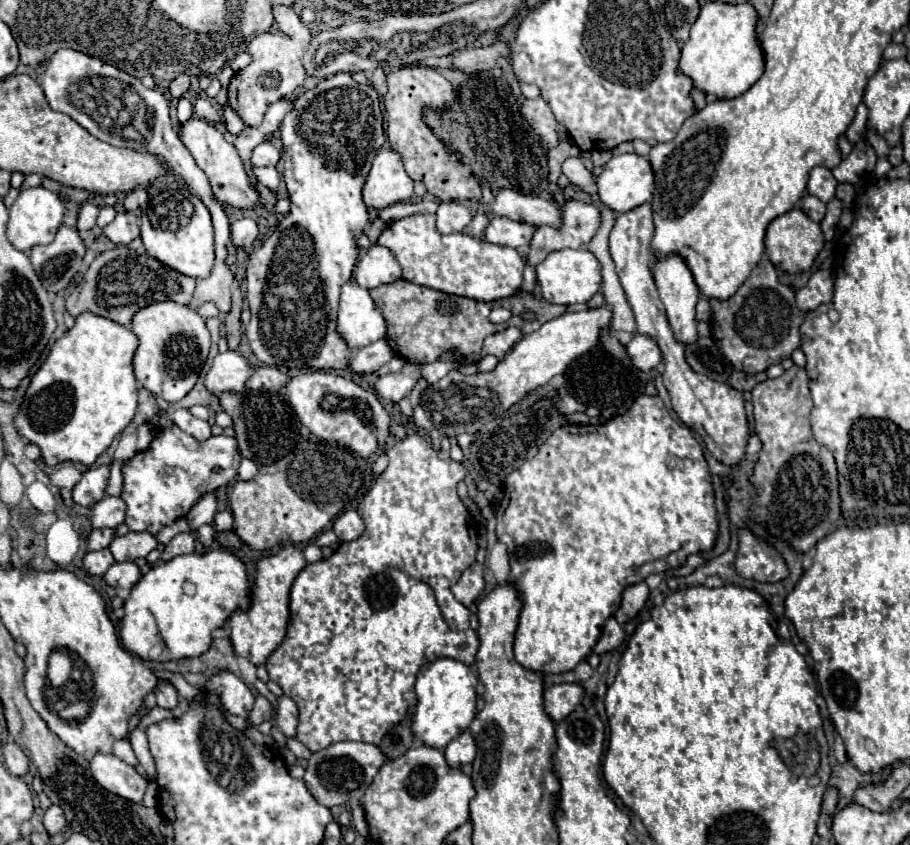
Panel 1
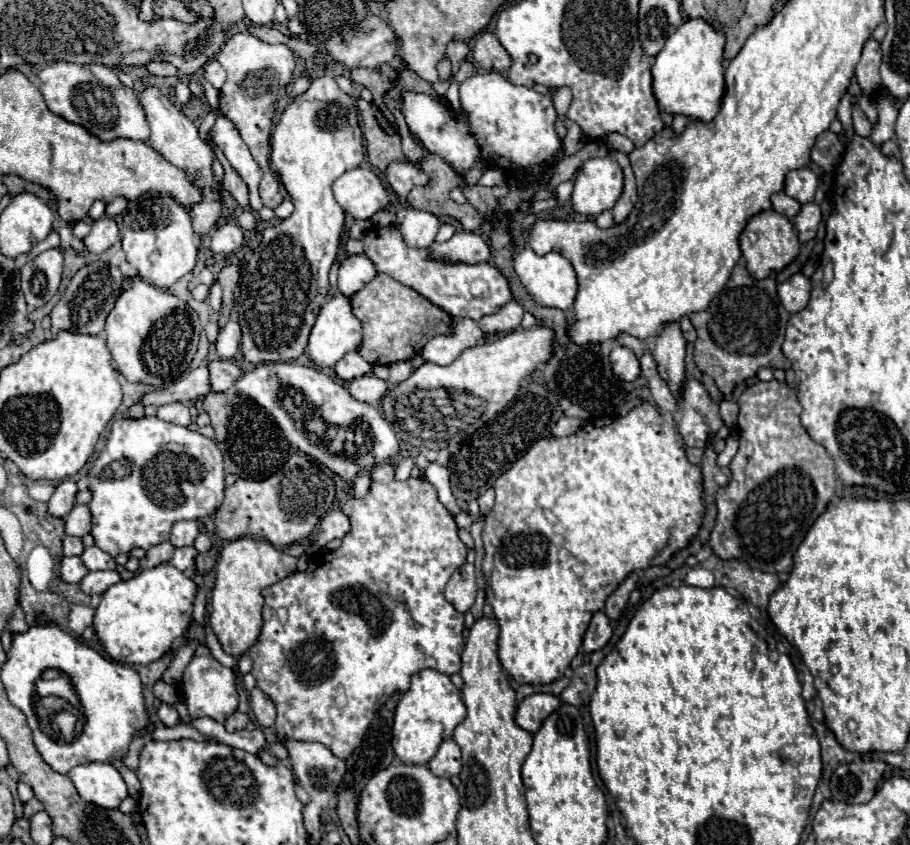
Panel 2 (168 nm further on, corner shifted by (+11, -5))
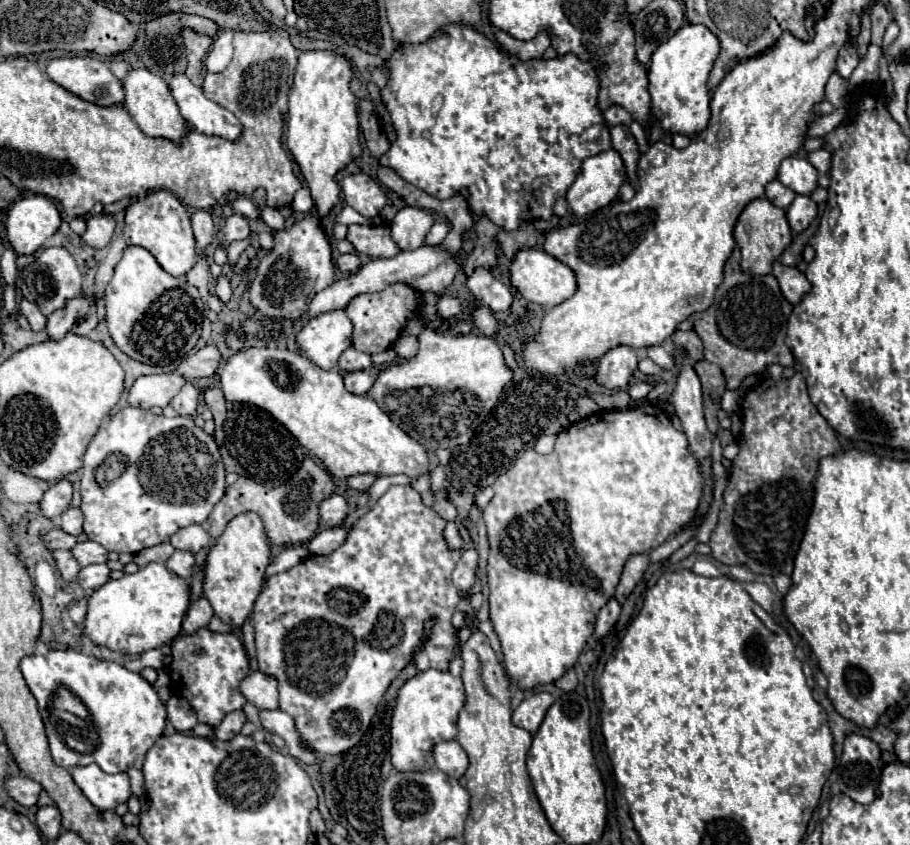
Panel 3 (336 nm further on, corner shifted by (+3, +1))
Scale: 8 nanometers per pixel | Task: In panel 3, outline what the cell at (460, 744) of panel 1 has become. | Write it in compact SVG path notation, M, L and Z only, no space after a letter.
M457 740L439 742L433 750L433 756L437 768L453 778L461 778L469 766L469 758Z

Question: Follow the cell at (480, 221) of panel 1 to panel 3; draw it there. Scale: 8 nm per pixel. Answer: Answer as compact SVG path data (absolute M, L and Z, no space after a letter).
M437 222L433 228L431 228L431 232L427 234L427 240L425 240L425 244L441 244L443 240L445 240L445 236L449 234L449 224L445 224L445 222Z

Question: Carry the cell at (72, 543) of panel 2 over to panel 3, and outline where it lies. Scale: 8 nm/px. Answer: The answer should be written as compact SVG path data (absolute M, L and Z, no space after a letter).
M55 528L55 530L51 530L51 532L45 534L45 544L47 544L49 550L57 550L57 548L71 550L77 544L77 538L71 536L71 534L67 534L61 528Z

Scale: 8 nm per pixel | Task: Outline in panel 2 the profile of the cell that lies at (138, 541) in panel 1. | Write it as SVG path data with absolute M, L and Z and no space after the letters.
M97 546L85 548L85 552L81 552L79 558L89 570L113 570L115 568L115 560L103 550L99 550Z

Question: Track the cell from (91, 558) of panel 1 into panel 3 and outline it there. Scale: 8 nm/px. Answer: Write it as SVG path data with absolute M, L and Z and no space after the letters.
M55 550L53 556L55 556L55 560L57 560L57 568L59 568L59 572L61 572L61 578L63 578L65 582L77 580L77 574L79 574L81 566L79 566L77 560L73 558L71 550Z

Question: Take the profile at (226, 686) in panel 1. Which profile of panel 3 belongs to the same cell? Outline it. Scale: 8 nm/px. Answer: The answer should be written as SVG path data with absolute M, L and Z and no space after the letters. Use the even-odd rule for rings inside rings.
M201 628L193 636L177 636L171 646L173 664L169 666L169 678L173 682L173 694L181 694L189 700L199 722L215 728L229 712L243 708L247 700L241 694L239 684L249 674L249 660L237 634L215 634L207 628ZM195 648L201 648L201 654L197 654Z

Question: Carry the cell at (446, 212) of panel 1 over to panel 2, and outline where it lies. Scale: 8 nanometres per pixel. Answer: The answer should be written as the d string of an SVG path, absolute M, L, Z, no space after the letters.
M401 208L397 212L397 230L401 232L409 248L427 248L439 230L437 216L429 212L419 212L413 208Z

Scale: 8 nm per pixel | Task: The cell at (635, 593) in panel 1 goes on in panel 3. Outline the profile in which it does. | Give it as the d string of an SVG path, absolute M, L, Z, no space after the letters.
M635 554L633 558L627 560L625 570L623 570L623 576L619 580L619 586L615 590L615 600L619 604L623 604L627 600L627 596L633 592L633 588L637 586L637 582L643 578L647 566L649 566L647 554Z

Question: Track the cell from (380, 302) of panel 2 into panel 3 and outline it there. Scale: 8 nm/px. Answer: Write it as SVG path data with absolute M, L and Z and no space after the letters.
M397 282L387 286L381 292L359 294L347 304L347 314L355 326L353 330L353 348L365 354L377 354L389 350L401 336L405 322L413 316L419 316L419 308L425 304L419 290L409 286L407 282Z

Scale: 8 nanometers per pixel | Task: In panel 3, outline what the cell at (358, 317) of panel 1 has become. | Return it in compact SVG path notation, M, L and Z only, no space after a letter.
M345 308L323 312L307 322L297 334L297 344L323 370L333 370L339 356L351 346L353 322L347 318Z

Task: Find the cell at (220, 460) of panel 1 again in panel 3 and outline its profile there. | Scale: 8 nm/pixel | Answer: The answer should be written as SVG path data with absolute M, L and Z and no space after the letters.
M127 406L123 410L119 410L107 424L103 424L97 432L97 436L93 438L93 442L89 444L87 452L85 452L85 464L83 464L83 472L81 472L81 510L85 514L85 524L83 530L89 536L89 540L95 540L99 544L103 544L107 550L115 550L115 552L131 552L137 554L143 548L151 548L157 546L161 542L167 542L179 528L189 526L193 522L201 524L207 520L209 512L215 508L215 504L225 496L225 466L223 466L223 456L213 440L213 436L209 436L203 428L197 428L195 422L191 418L185 416L175 416L175 418L167 418L163 414L153 414L151 410L143 410L143 408L133 408Z

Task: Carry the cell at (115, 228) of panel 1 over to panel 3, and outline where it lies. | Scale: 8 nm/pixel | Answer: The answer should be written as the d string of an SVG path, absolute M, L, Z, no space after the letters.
M99 214L99 216L91 216L87 220L87 232L83 234L85 244L89 244L91 248L105 248L113 236L117 222L111 214Z

